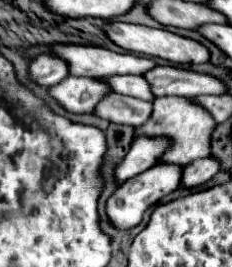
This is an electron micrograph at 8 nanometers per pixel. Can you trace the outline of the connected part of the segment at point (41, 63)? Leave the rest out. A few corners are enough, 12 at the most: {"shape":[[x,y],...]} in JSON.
{"shape":[[39,55],[29,77],[53,87],[69,75],[59,57]]}

